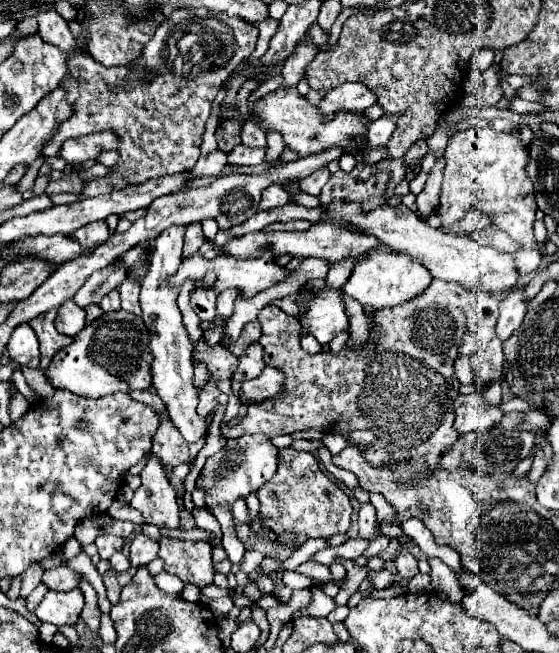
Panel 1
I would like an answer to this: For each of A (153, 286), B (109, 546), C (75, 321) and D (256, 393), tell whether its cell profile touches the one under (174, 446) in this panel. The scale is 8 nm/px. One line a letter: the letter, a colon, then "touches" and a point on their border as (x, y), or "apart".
A: touches (180, 433)
B: apart
C: apart
D: apart

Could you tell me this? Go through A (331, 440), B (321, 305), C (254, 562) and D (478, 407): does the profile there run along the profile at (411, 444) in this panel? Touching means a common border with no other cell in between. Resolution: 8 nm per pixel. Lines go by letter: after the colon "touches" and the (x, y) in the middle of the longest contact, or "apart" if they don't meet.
A: touches (339, 434)
B: touches (300, 324)
C: apart
D: touches (454, 416)

